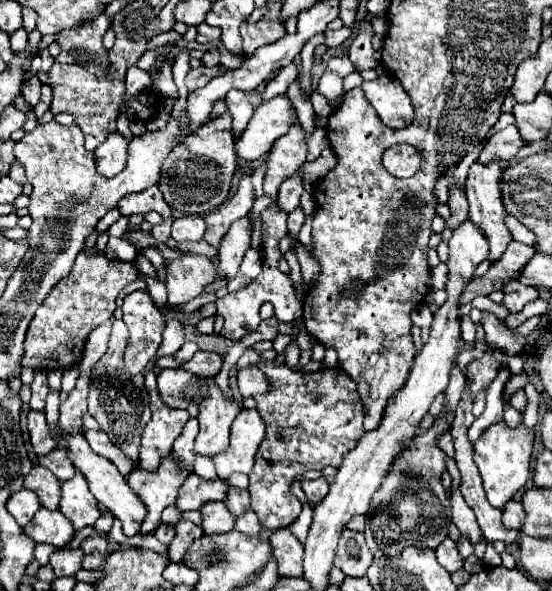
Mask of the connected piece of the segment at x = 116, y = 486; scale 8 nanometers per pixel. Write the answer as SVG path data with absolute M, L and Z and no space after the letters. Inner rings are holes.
M65 436L65 438L69 442L67 456L71 458L73 466L87 478L89 490L93 492L93 496L97 498L97 502L103 504L103 506L107 506L121 520L125 536L135 536L139 532L139 528L141 528L141 522L145 520L145 514L147 514L147 508L141 502L141 498L129 488L125 476L119 474L119 470L113 466L113 462L109 462L107 458L101 458L99 454L95 454L83 436L81 438L69 438L69 436Z

